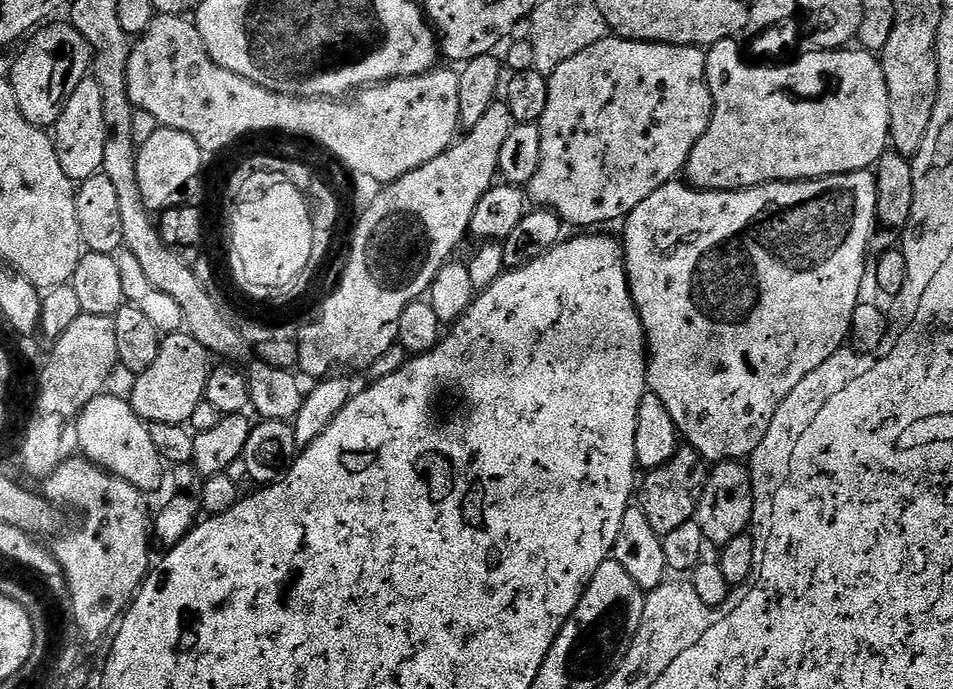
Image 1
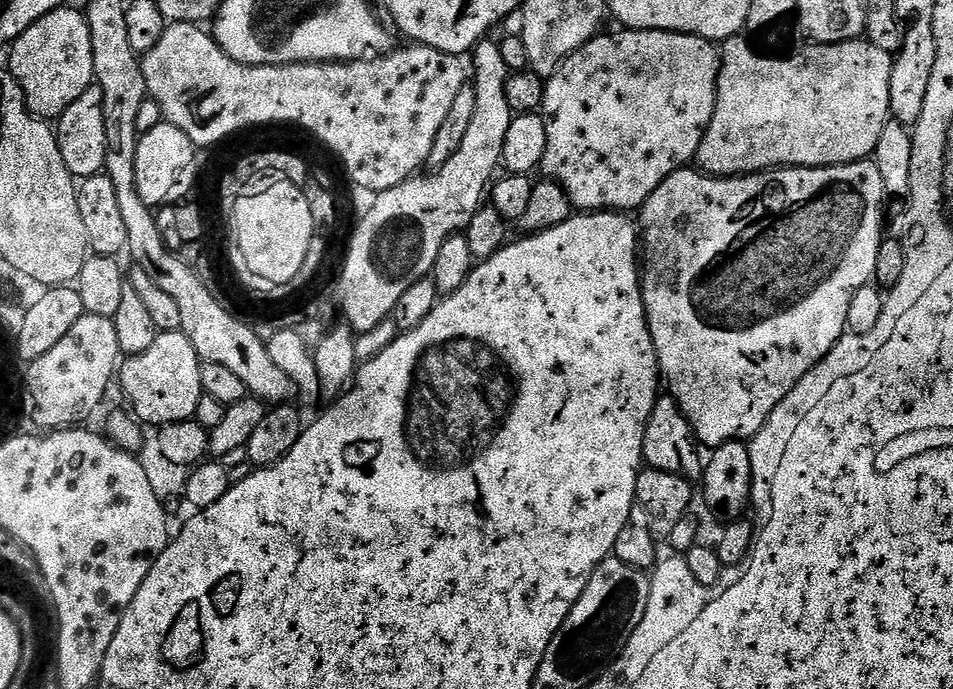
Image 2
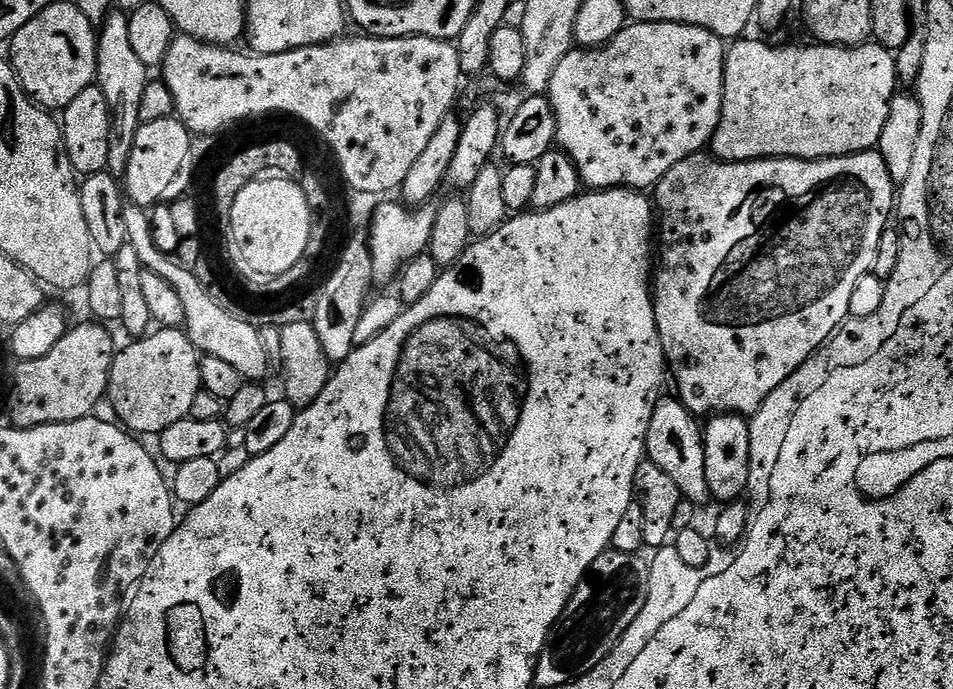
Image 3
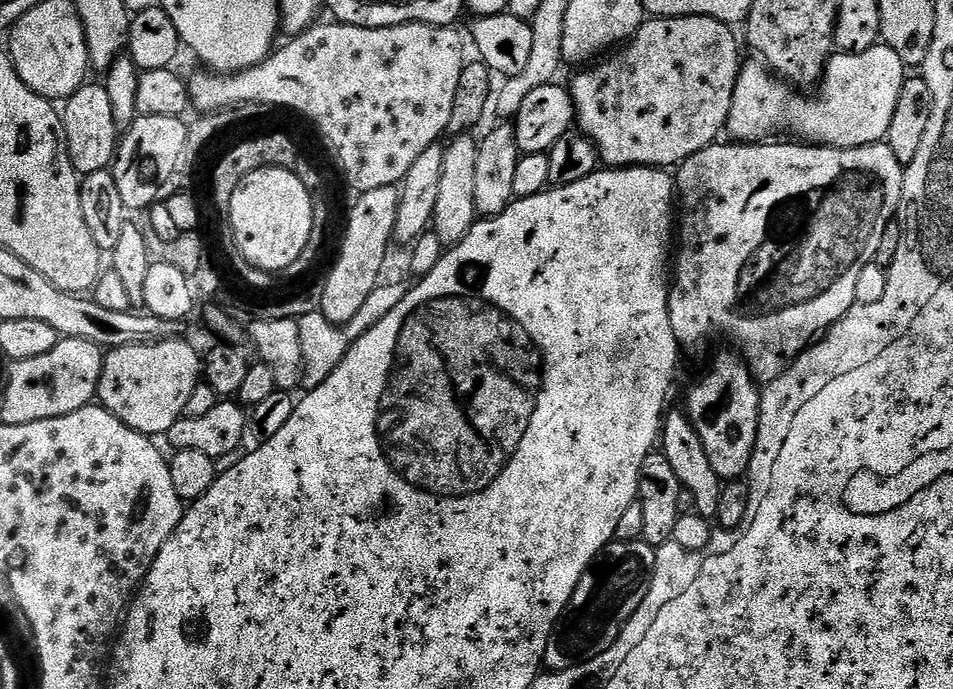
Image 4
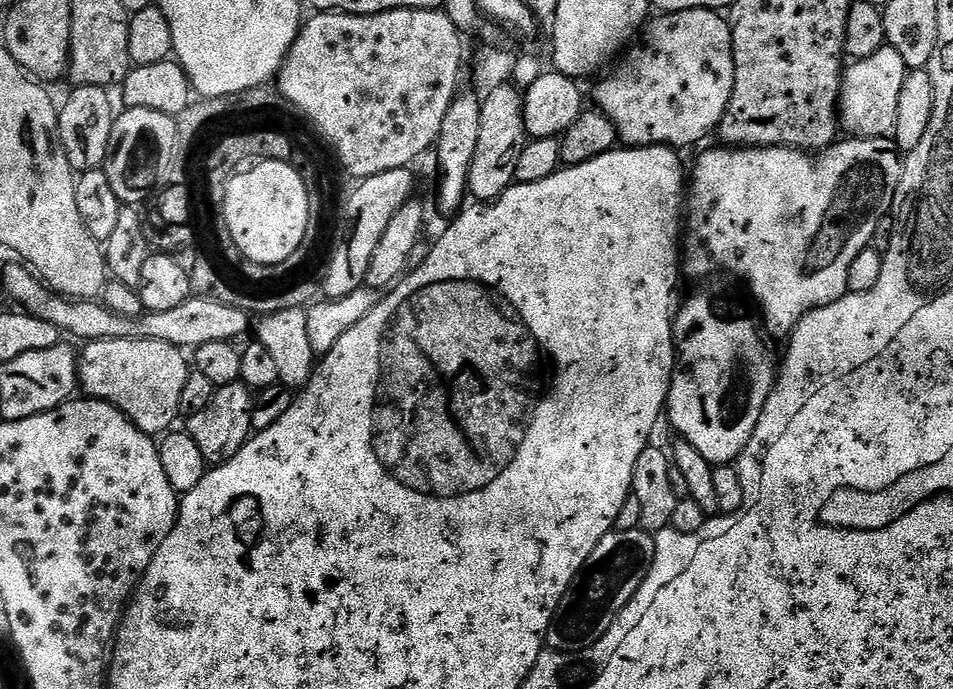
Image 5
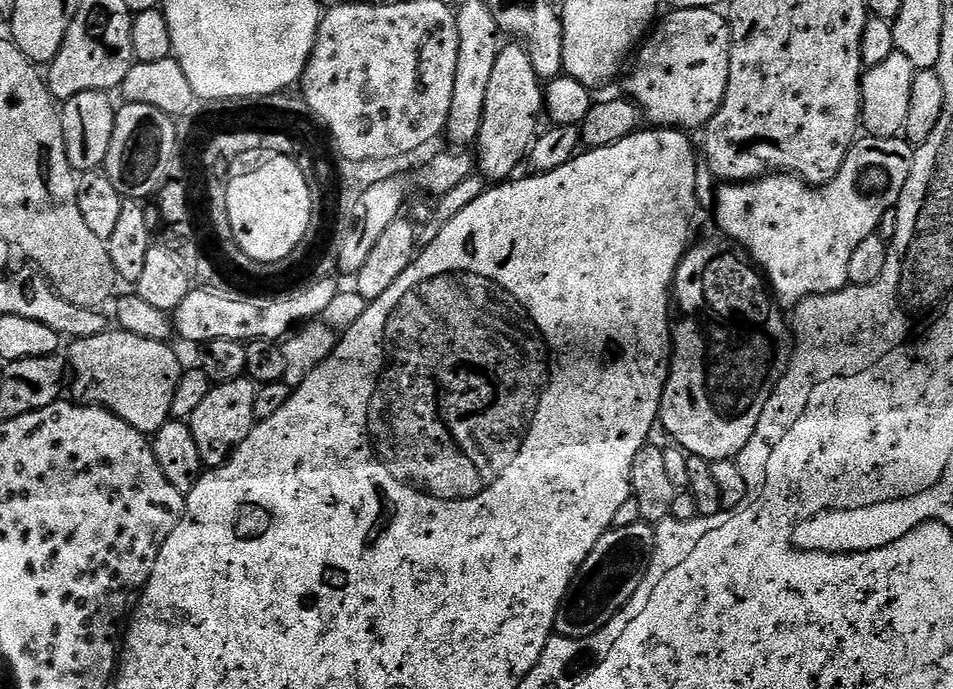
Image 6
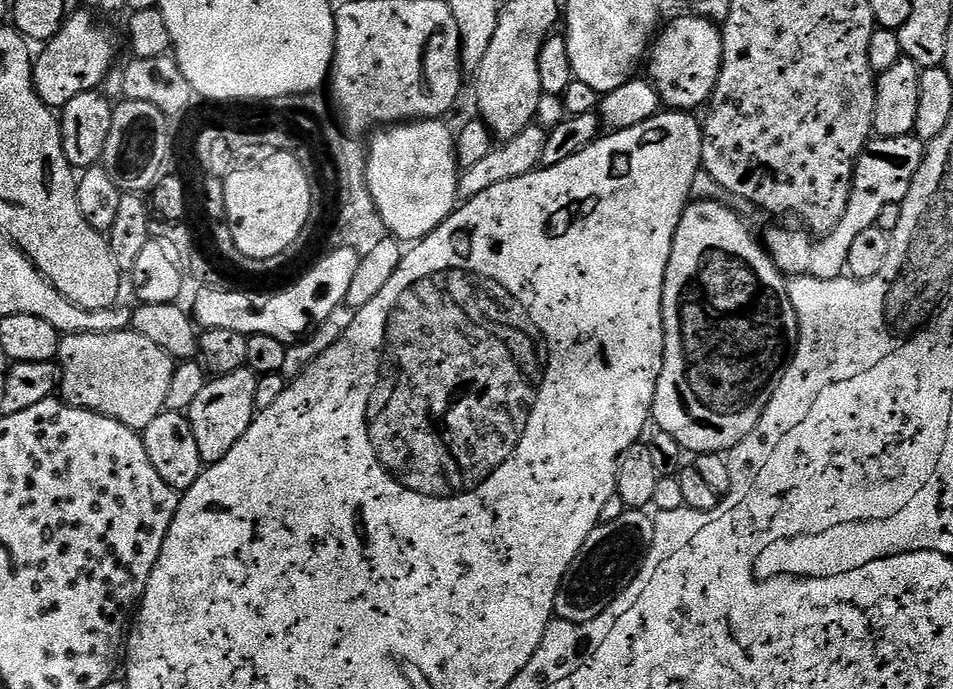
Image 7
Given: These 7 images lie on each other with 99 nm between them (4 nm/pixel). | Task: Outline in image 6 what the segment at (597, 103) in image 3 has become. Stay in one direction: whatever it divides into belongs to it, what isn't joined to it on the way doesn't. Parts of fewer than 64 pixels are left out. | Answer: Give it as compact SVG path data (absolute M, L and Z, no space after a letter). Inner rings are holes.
M677 8L667 14L639 45L632 69L630 64L628 77L627 72L623 77L623 95L635 103L649 125L700 130L720 109L726 94L732 35L727 19L715 8Z

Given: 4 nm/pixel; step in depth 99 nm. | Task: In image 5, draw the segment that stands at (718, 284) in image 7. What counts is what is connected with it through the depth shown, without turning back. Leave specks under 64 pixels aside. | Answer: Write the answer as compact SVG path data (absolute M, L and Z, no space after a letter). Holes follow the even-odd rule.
M696 292L684 305L682 304L679 305L672 321L672 334L676 342L676 369L672 371L672 385L668 391L666 416L667 419L672 419L673 426L680 431L679 439L683 443L694 446L694 450L698 450L698 454L702 454L702 458L706 458L709 464L713 466L728 466L733 462L739 461L740 455L746 450L746 446L754 434L754 426L758 426L758 418L770 398L772 388L776 385L778 356L772 353L771 346L764 341L765 333L762 331L762 328L762 333L760 333L759 326L746 313L740 312L739 306L731 304L726 297L715 296L712 292Z

